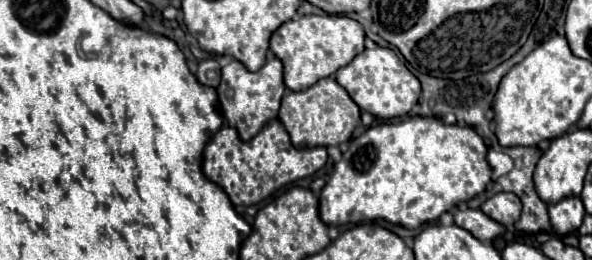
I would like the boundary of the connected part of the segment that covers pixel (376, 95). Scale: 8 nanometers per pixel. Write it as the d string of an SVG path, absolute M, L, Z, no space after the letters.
M387 47L365 49L349 65L341 67L335 73L335 79L363 111L379 119L393 119L407 115L421 95L419 79L403 65L397 53Z

